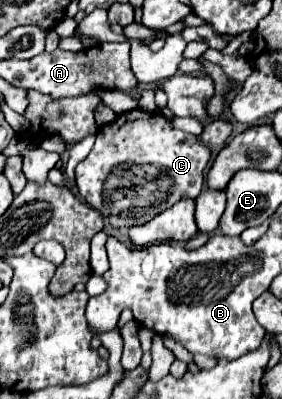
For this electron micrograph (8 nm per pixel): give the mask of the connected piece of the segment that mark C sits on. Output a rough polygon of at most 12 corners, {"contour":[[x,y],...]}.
{"contour":[[163,114],[99,128],[75,168],[113,228],[195,198],[211,150]]}

